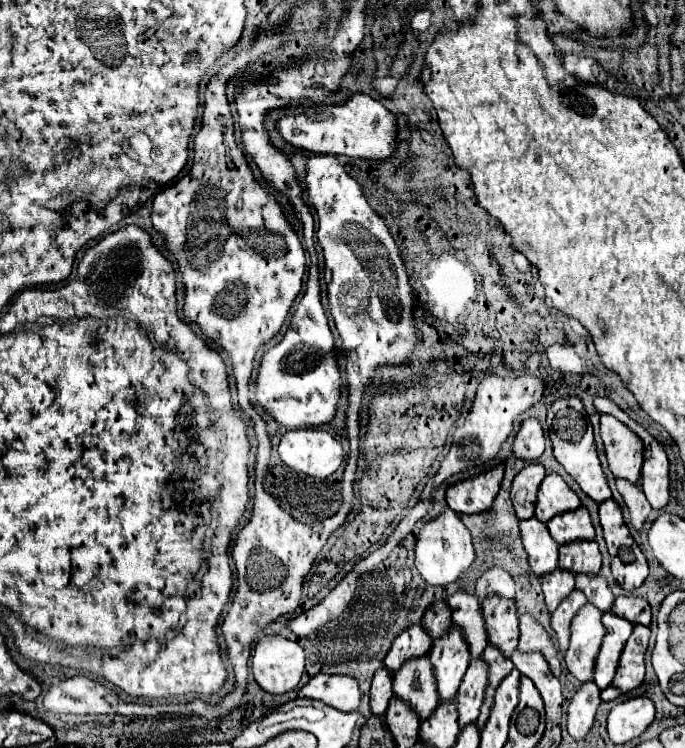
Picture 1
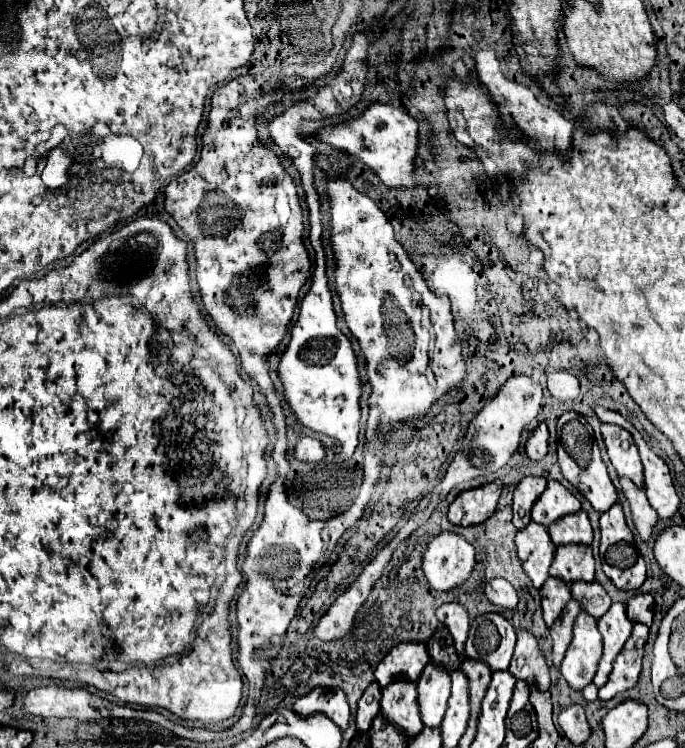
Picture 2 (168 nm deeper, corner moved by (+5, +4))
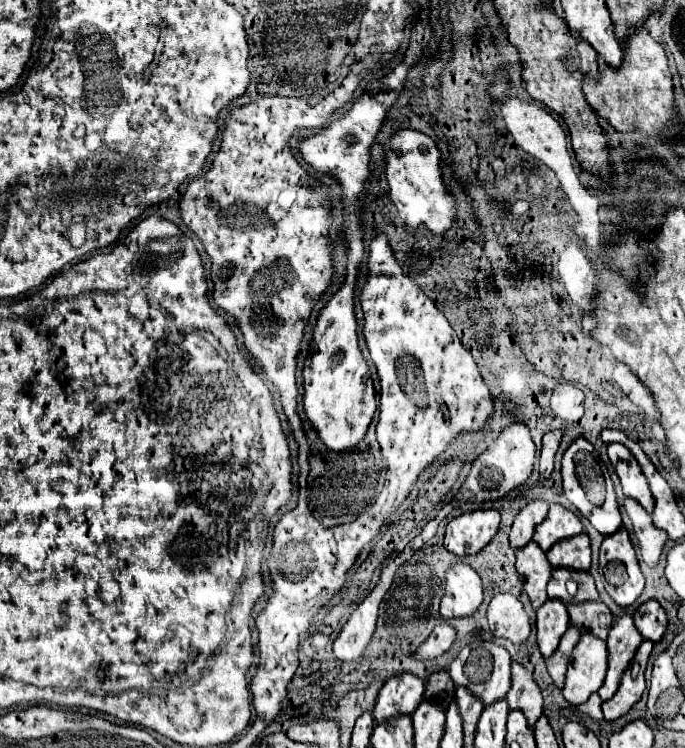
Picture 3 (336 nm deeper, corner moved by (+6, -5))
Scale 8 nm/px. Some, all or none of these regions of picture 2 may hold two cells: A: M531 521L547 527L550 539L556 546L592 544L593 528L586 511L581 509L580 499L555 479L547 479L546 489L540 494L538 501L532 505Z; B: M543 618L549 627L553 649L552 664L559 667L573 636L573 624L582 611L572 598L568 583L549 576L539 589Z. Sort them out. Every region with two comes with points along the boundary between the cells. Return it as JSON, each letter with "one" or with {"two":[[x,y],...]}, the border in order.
{"A":{"two":[[581,509],[566,514],[546,526]]},"B":{"two":[[571,597],[553,621],[551,627]]}}

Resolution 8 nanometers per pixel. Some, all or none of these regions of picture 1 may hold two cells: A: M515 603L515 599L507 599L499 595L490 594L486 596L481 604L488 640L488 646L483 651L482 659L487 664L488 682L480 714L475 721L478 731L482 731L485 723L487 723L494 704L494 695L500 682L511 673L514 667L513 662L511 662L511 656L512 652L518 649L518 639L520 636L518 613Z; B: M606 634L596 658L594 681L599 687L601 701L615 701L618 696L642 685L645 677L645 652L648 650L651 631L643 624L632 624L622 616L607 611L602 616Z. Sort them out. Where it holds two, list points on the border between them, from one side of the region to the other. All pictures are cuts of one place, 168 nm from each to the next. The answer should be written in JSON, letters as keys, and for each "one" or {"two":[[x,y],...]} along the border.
{"A":{"two":[[488,645],[495,645],[506,658],[510,659]]},"B":{"two":[[634,625],[632,632],[622,647],[613,679],[600,691]]}}

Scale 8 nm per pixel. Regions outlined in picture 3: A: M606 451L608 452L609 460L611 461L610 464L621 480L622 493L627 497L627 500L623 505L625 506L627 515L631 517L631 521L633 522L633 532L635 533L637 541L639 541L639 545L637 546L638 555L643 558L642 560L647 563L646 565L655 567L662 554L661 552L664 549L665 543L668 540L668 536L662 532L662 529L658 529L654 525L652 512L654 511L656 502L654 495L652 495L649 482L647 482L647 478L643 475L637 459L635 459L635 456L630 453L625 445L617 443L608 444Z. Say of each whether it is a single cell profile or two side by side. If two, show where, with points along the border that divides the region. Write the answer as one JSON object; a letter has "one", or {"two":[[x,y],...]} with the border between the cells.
{"A":{"two":[[627,498],[633,498],[651,514]]}}

